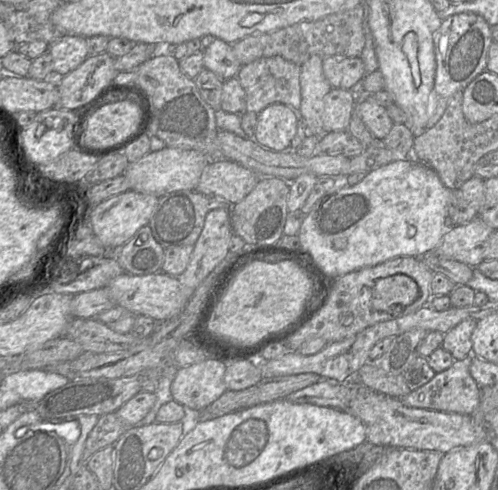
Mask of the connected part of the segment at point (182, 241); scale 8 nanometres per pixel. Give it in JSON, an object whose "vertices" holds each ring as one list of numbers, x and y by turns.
{"vertices":[[195,190,177,191,159,198,150,216,148,226,155,240,165,249,171,246,194,246,211,210,231,209,231,204,220,197,208,197]]}

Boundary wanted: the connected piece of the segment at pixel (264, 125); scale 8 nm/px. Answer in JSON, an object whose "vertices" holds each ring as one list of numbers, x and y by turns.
{"vertices":[[273,103,258,113,254,140,274,151,288,150,297,132,298,111,282,103]]}

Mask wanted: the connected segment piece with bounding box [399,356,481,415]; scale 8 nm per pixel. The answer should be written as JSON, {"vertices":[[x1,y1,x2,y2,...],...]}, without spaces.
{"vertices":[[471,356,462,360,455,360,448,369,436,373,429,382,399,398,399,400,405,406,412,408,463,415,475,414,481,400,481,388,470,374,470,364]]}

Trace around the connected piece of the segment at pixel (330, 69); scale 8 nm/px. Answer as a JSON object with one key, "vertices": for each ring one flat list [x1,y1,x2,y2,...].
{"vertices":[[329,56,323,58,323,73,332,88,351,90,365,77,364,63,360,56]]}

